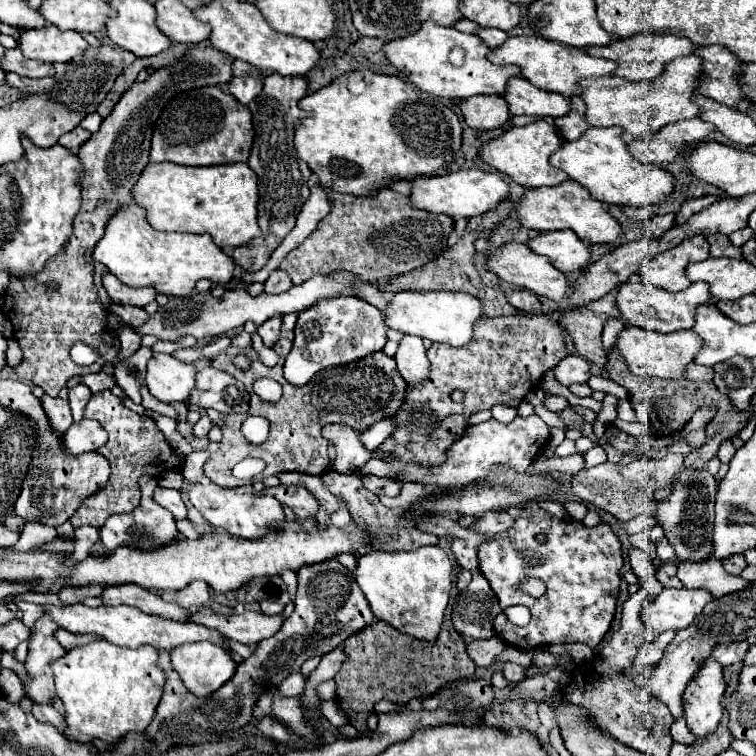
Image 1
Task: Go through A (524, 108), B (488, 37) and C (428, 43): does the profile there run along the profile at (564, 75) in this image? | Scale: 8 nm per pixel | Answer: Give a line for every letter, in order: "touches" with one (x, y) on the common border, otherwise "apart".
A: touches (543, 88)
B: touches (500, 44)
C: touches (502, 64)

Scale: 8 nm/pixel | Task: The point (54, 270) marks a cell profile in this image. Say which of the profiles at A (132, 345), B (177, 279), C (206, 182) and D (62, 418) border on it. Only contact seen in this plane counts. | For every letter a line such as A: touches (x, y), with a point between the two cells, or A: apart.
A: touches (119, 349)
B: touches (103, 235)
C: touches (137, 180)
D: touches (50, 396)

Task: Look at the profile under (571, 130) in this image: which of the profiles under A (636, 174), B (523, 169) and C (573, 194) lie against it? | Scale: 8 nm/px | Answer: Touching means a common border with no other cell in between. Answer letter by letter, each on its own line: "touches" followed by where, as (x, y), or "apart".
A: touches (577, 138)
B: touches (558, 133)
C: apart

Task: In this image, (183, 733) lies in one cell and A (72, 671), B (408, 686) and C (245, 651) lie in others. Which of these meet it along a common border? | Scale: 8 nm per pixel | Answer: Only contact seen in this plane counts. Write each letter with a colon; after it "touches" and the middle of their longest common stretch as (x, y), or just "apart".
A: touches (162, 690)
B: touches (357, 631)
C: touches (252, 653)

